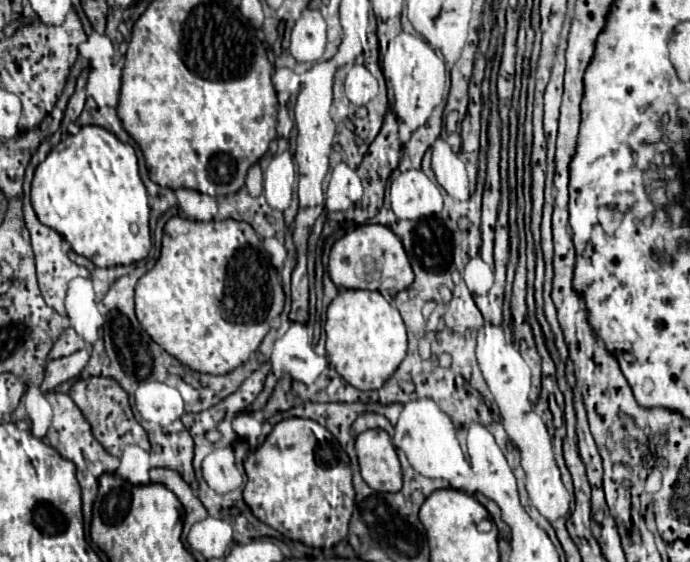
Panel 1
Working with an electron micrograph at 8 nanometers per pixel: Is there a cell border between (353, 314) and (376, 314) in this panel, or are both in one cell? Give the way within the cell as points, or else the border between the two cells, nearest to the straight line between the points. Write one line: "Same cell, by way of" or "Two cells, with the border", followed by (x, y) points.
Same cell, by way of (365, 314)

